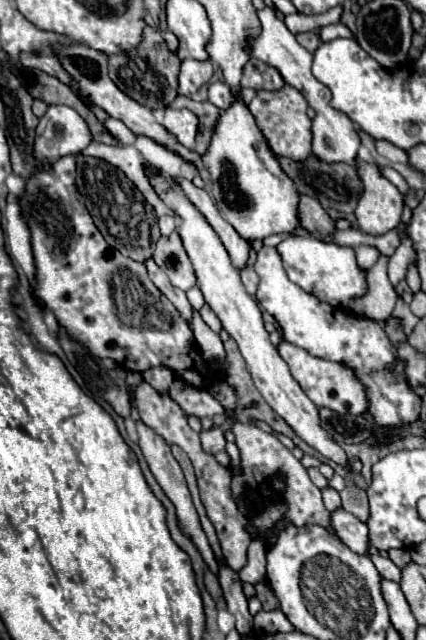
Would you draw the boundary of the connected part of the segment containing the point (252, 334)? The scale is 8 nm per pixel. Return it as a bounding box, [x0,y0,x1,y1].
[150,175,350,469]

